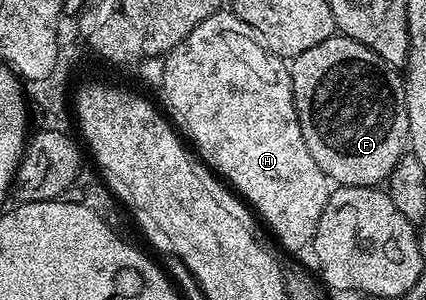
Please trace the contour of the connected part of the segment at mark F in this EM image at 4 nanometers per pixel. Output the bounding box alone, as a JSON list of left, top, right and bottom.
[289,33,409,187]

